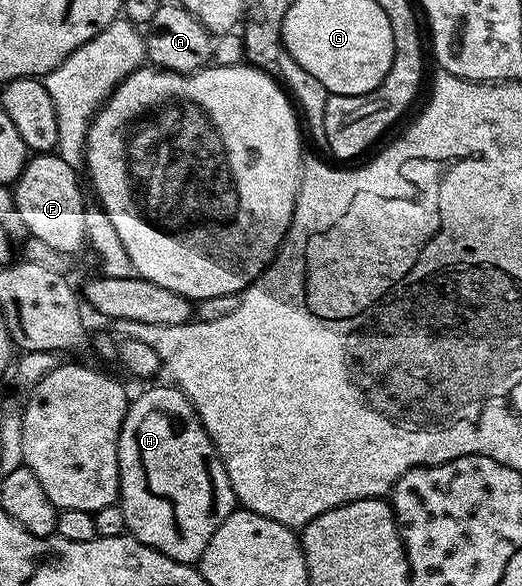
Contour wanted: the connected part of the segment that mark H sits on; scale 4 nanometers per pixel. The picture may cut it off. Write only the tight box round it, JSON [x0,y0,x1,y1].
[118,384,236,565]

